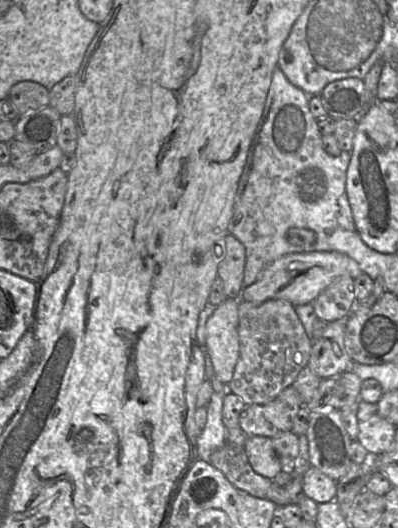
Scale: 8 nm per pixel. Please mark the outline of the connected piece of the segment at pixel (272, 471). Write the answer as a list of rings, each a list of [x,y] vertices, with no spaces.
[[[265,436],[247,437],[245,452],[253,470],[270,480],[281,471],[281,462],[274,447],[274,440]]]

